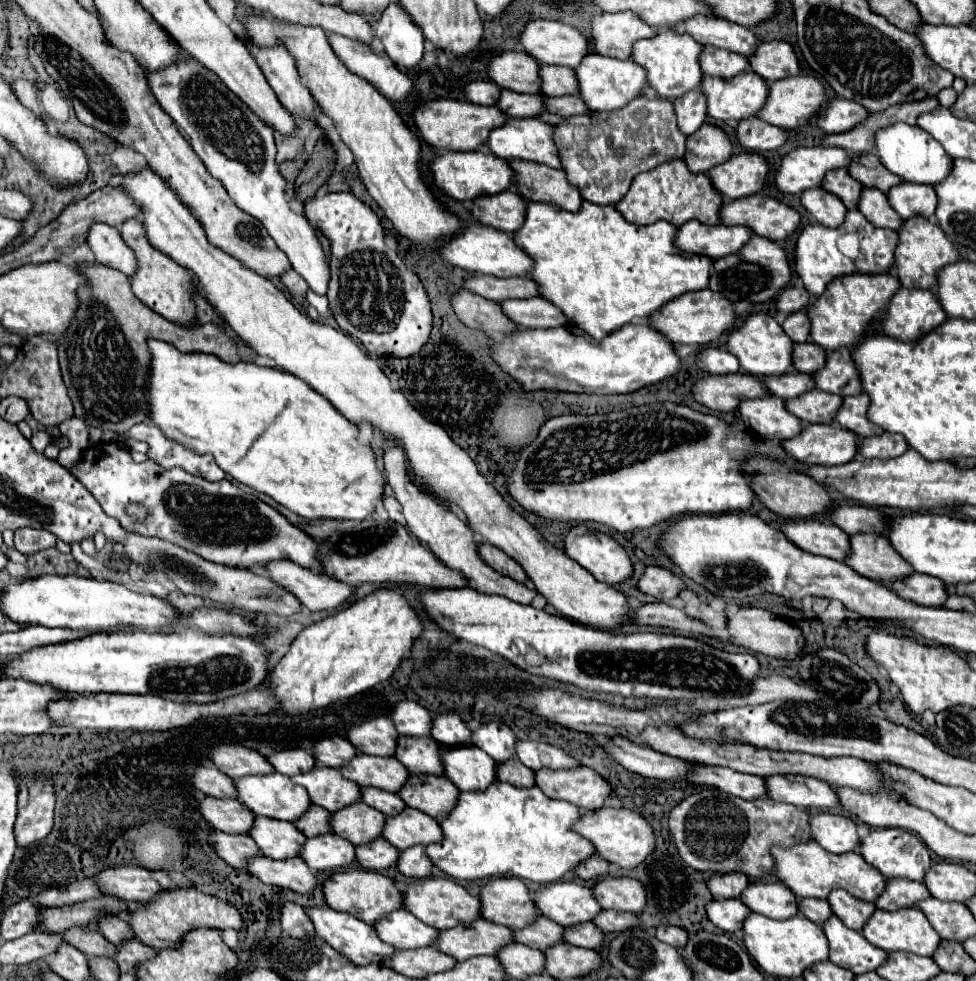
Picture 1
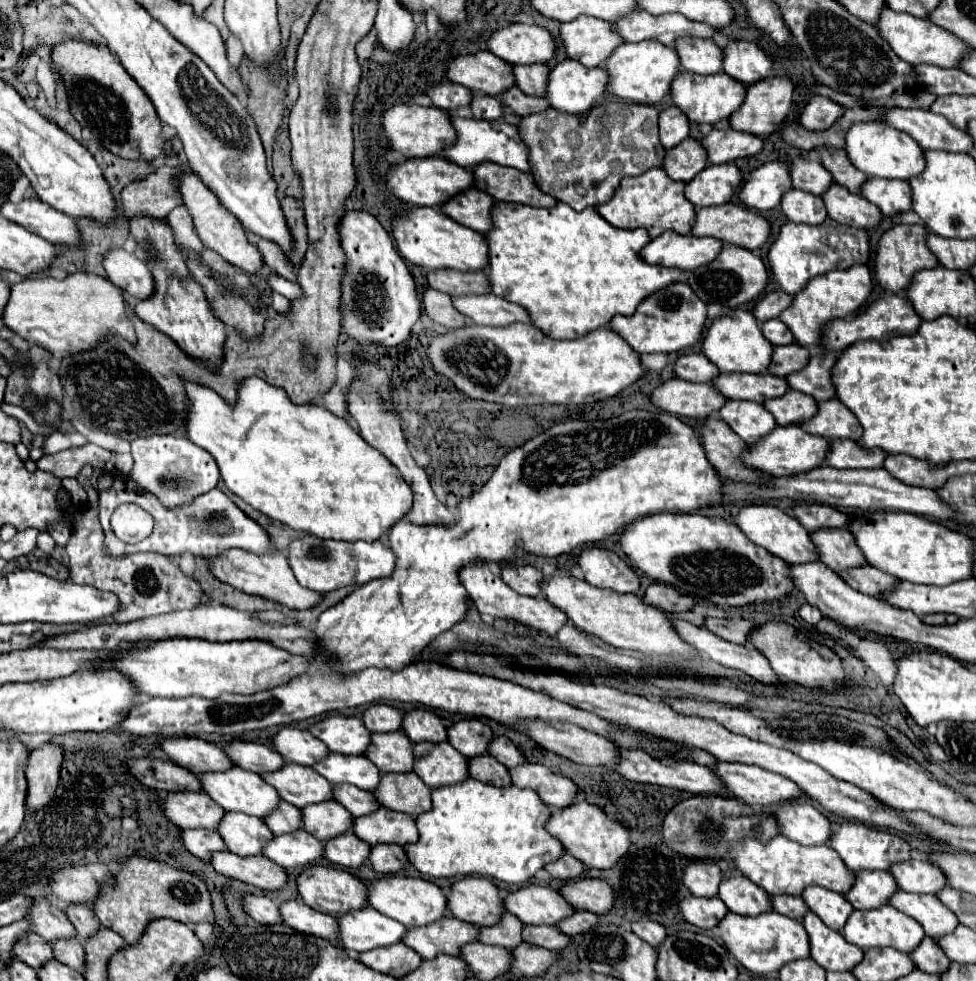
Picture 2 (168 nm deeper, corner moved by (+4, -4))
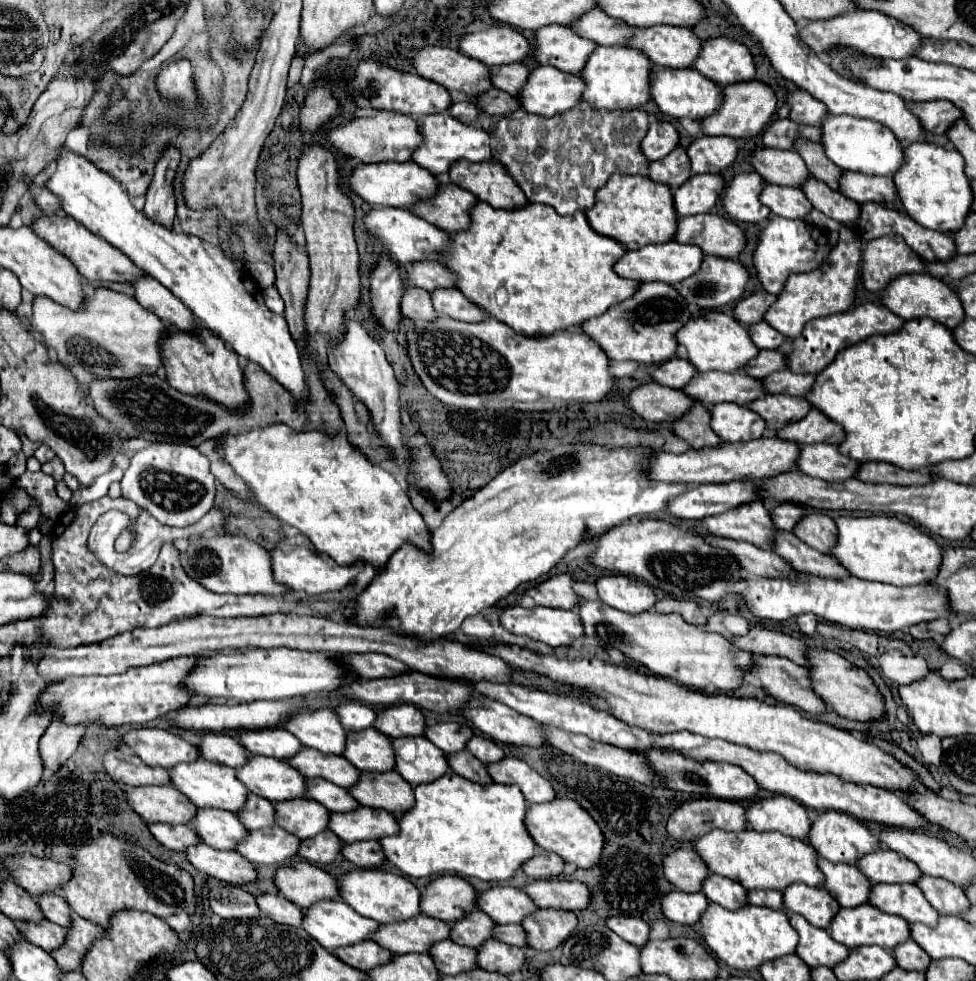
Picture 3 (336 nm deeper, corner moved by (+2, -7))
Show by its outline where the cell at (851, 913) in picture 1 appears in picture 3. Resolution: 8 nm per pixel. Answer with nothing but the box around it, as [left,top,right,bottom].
[784,883,840,929]

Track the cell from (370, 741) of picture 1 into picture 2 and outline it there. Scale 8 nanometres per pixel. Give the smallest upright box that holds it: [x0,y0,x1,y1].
[308,716,370,756]

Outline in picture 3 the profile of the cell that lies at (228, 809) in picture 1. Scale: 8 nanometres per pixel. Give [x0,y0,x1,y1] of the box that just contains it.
[128,787,198,823]

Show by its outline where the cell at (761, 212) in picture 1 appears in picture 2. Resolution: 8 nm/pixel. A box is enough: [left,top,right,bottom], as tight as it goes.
[692,202,770,250]

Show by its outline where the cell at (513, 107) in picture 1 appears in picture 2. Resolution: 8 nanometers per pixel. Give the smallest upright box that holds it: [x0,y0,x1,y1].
[472,94,502,120]

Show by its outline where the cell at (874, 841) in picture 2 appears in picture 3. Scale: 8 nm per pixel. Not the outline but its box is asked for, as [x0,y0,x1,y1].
[808,811,880,863]

